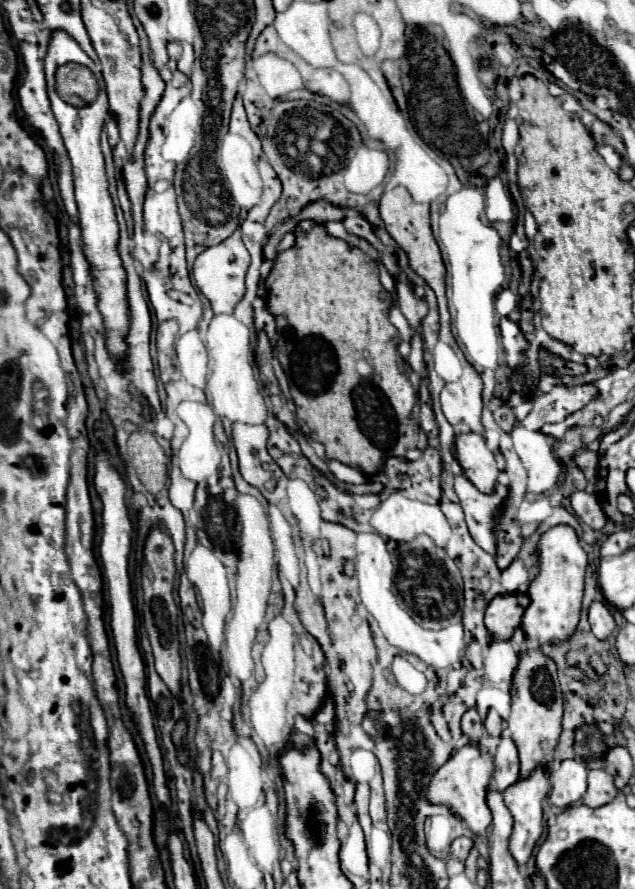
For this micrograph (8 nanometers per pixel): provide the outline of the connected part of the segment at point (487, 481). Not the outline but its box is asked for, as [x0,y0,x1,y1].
[455,432,497,492]

